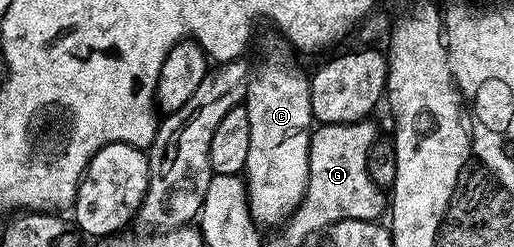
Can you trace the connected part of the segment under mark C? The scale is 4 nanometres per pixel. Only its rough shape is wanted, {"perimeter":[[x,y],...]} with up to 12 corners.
{"perimeter":[[281,34],[251,78],[252,219],[281,228],[304,197],[315,122],[307,72]]}

